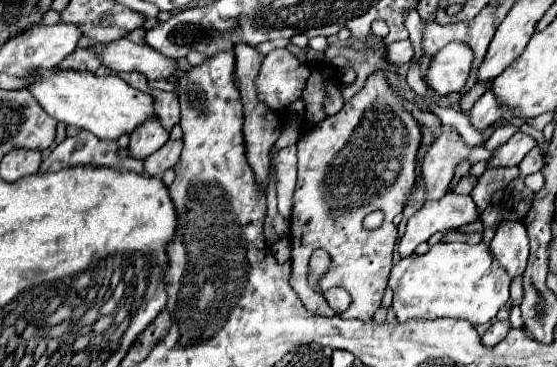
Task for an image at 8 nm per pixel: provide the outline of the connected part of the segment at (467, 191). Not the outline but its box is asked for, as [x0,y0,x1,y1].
[455,175,477,195]

